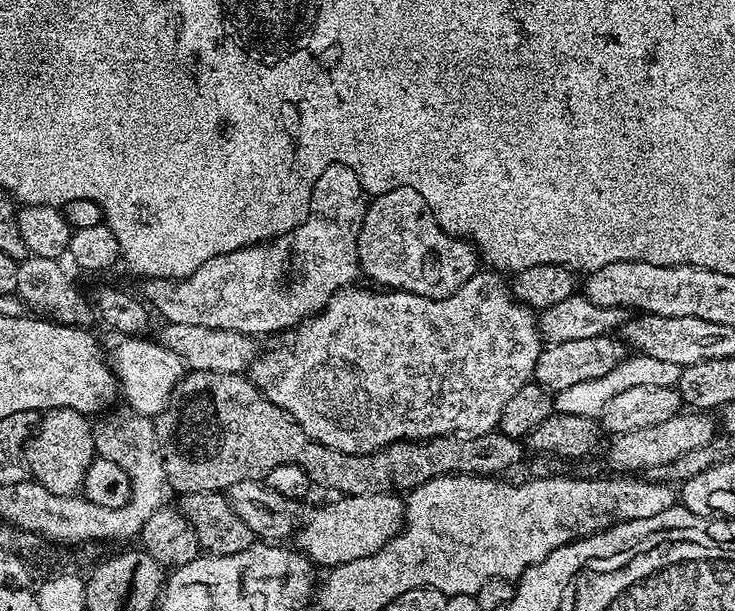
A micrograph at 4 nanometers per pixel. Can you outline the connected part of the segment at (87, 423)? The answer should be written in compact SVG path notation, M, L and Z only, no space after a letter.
M69 408L51 409L24 446L31 479L50 490L51 494L77 495L83 489L90 462L97 457L92 428L93 421L85 413Z

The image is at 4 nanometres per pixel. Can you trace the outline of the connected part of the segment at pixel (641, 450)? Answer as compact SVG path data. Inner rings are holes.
M681 410L667 422L658 422L658 426L642 426L638 430L621 432L611 437L612 445L608 448L608 464L620 470L634 470L636 474L645 469L661 468L674 458L682 458L690 450L698 450L698 446L706 446L718 434L718 420L707 411Z

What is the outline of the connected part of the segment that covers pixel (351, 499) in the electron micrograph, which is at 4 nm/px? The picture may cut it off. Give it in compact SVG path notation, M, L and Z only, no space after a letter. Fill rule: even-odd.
M379 492L369 496L340 496L333 504L324 504L317 512L307 513L306 519L301 527L297 528L294 533L295 547L303 552L313 565L322 566L321 569L336 568L339 564L354 562L354 558L366 558L374 554L390 538L394 538L400 533L404 526L404 505L405 501L400 500L399 495L392 492Z

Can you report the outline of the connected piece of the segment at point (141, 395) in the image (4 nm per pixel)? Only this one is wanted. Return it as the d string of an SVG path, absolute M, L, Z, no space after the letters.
M124 338L119 342L116 353L111 353L112 371L116 373L119 391L133 410L143 416L159 417L168 407L168 400L176 389L176 384L186 375L184 364L172 350L148 338Z

